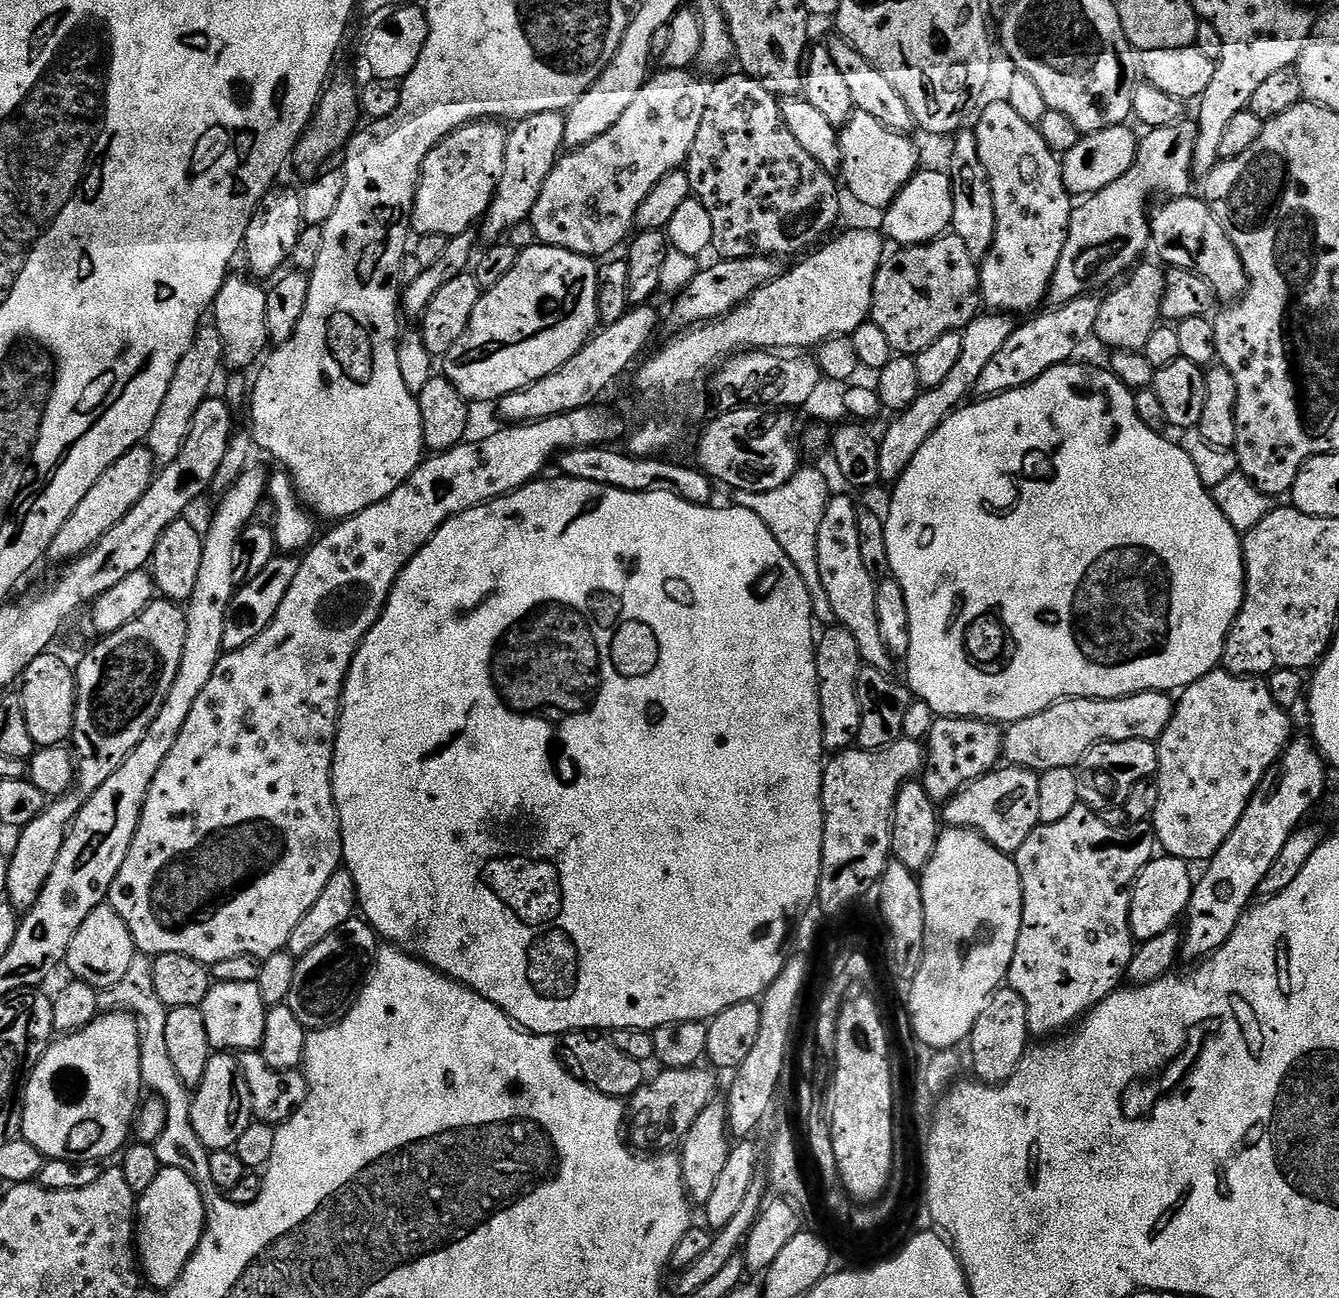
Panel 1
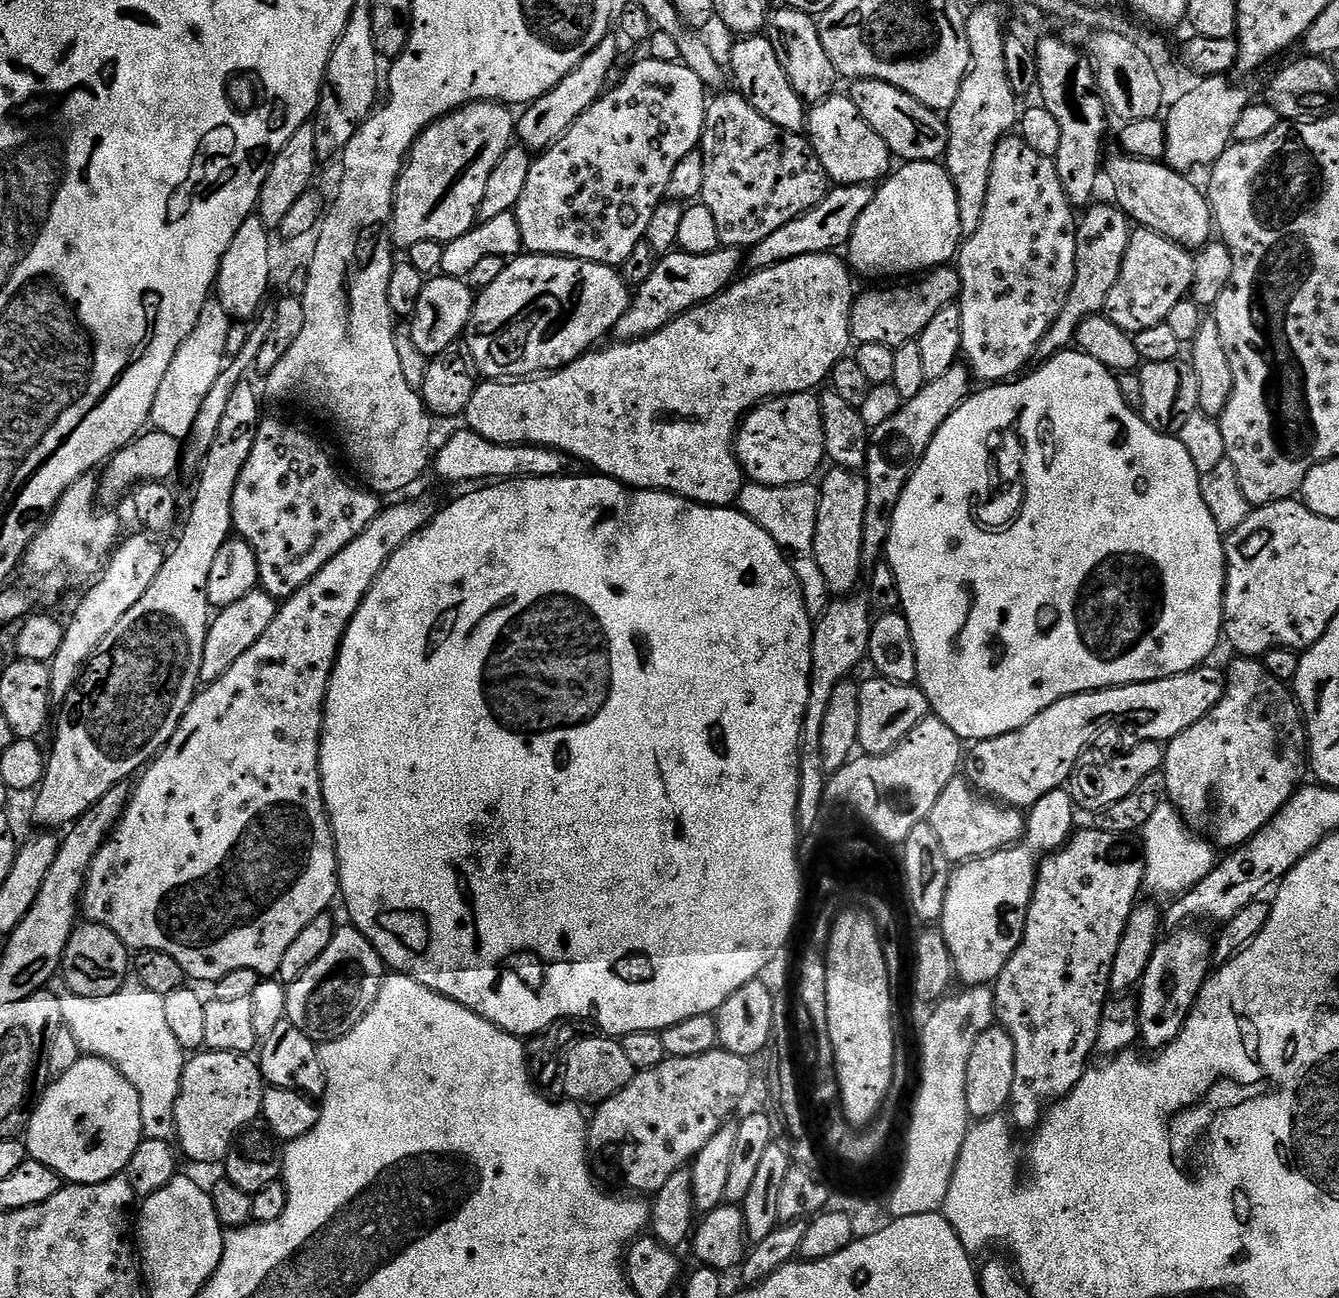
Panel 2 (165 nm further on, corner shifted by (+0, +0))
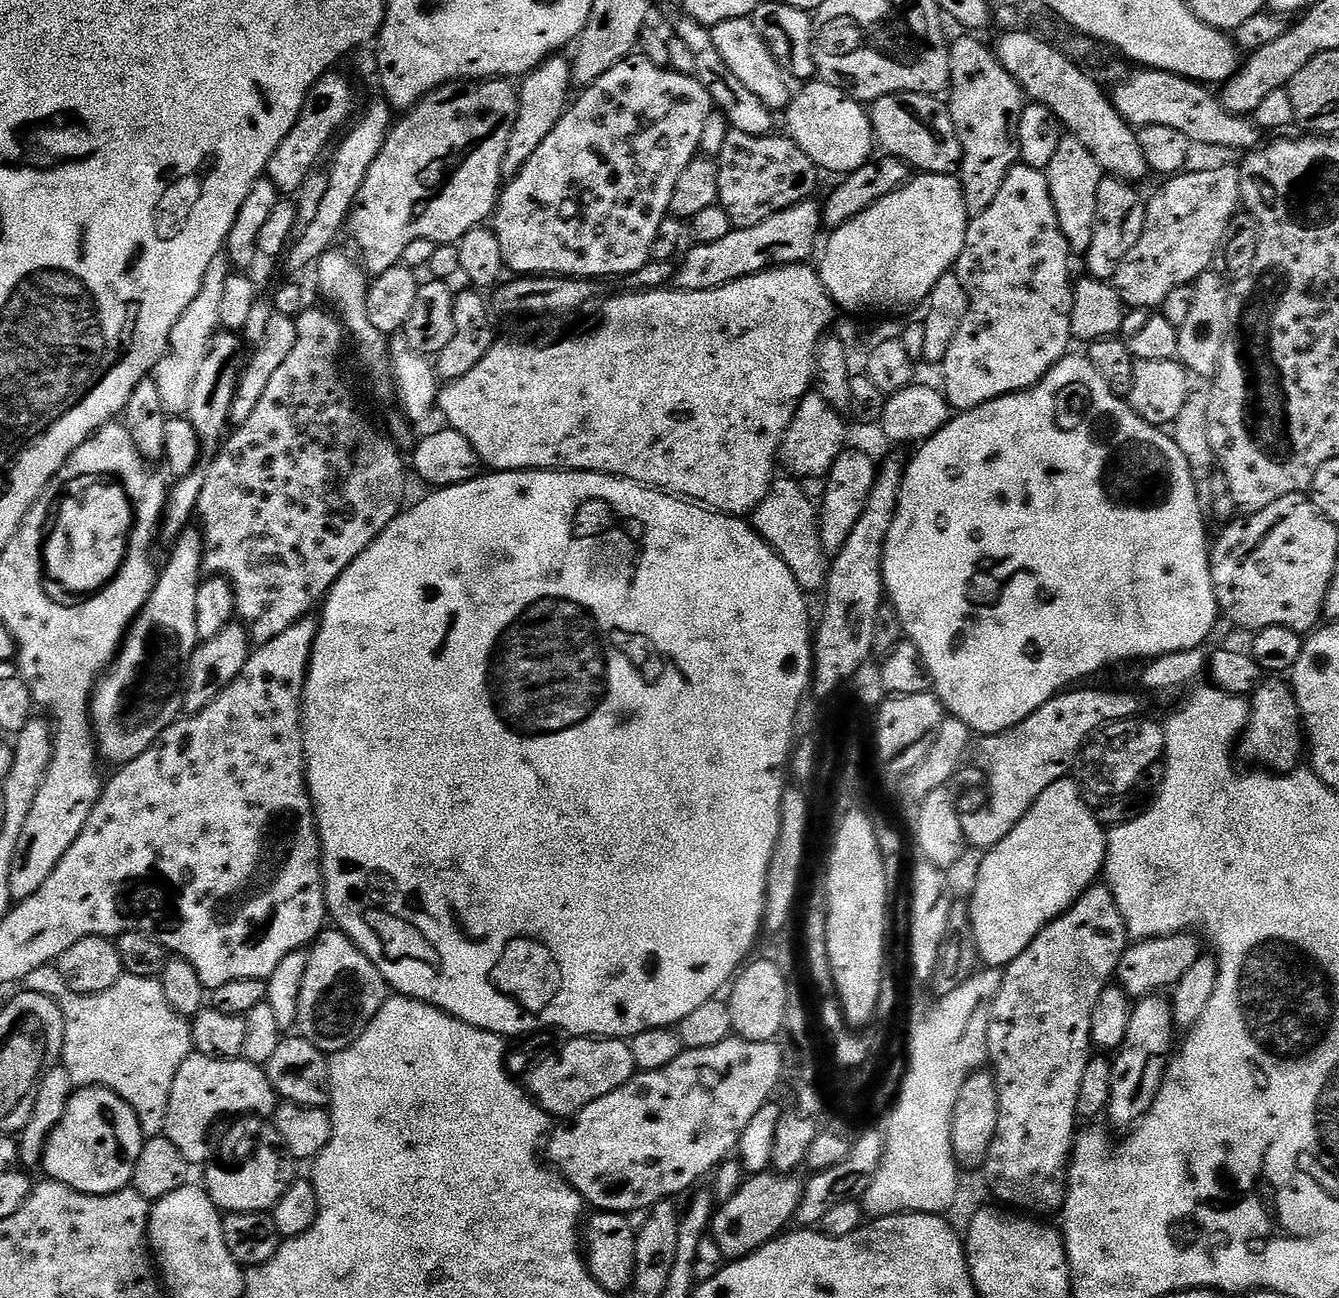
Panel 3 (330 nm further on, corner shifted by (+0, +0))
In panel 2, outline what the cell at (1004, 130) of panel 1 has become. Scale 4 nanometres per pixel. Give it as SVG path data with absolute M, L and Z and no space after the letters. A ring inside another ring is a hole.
M1009 134L994 150L990 190L982 222L972 236L961 243L958 253L960 298L958 307L962 318L963 363L977 381L991 386L1019 377L1029 367L1032 356L1039 353L1044 335L1062 314L1076 273L1077 213L1068 200L1058 178L1056 161L1051 156L1030 150L1019 135Z

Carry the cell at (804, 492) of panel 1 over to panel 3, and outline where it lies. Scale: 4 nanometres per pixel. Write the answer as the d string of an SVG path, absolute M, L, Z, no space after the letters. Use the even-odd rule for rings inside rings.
M795 478L777 479L769 488L766 498L750 513L750 523L756 533L766 541L790 566L790 574L798 582L805 594L812 594L825 587L826 584L826 553L820 541L820 521L818 508L808 497L803 483Z

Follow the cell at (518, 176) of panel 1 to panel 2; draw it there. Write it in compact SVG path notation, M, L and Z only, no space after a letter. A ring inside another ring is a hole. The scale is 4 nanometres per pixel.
M610 34L605 40L598 42L598 46L586 58L582 58L578 67L570 70L570 74L566 74L566 78L562 78L562 82L558 82L554 90L550 90L542 98L538 98L523 109L524 117L519 117L515 130L515 135L523 147L536 154L543 152L545 148L558 142L558 138L562 138L562 134L570 130L574 121L595 100L599 100L604 95L610 84L608 75L611 74L612 67L620 56L620 48L616 45L615 39L617 40L617 37Z

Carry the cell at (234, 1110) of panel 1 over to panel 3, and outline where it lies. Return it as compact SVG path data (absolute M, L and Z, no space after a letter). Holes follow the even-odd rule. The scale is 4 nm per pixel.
M193 1054L178 1066L178 1074L174 1078L174 1086L170 1090L170 1102L168 1103L168 1113L164 1123L164 1132L174 1146L178 1146L178 1154L190 1165L204 1166L209 1163L210 1152L208 1156L208 1131L212 1128L212 1123L219 1116L232 1116L231 1118L240 1118L245 1114L255 1114L260 1118L275 1117L278 1107L278 1097L272 1084L268 1081L267 1071L259 1064L252 1064L243 1058L239 1060L219 1060Z

